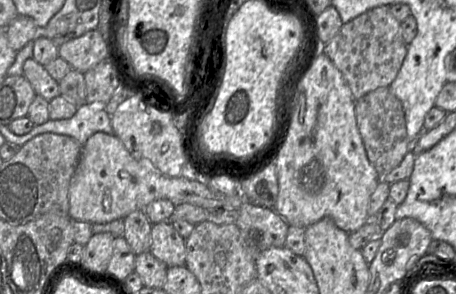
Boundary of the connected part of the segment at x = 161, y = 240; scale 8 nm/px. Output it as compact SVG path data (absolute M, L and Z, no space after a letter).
M169 221L153 224L151 229L151 254L167 267L185 266L185 240Z

